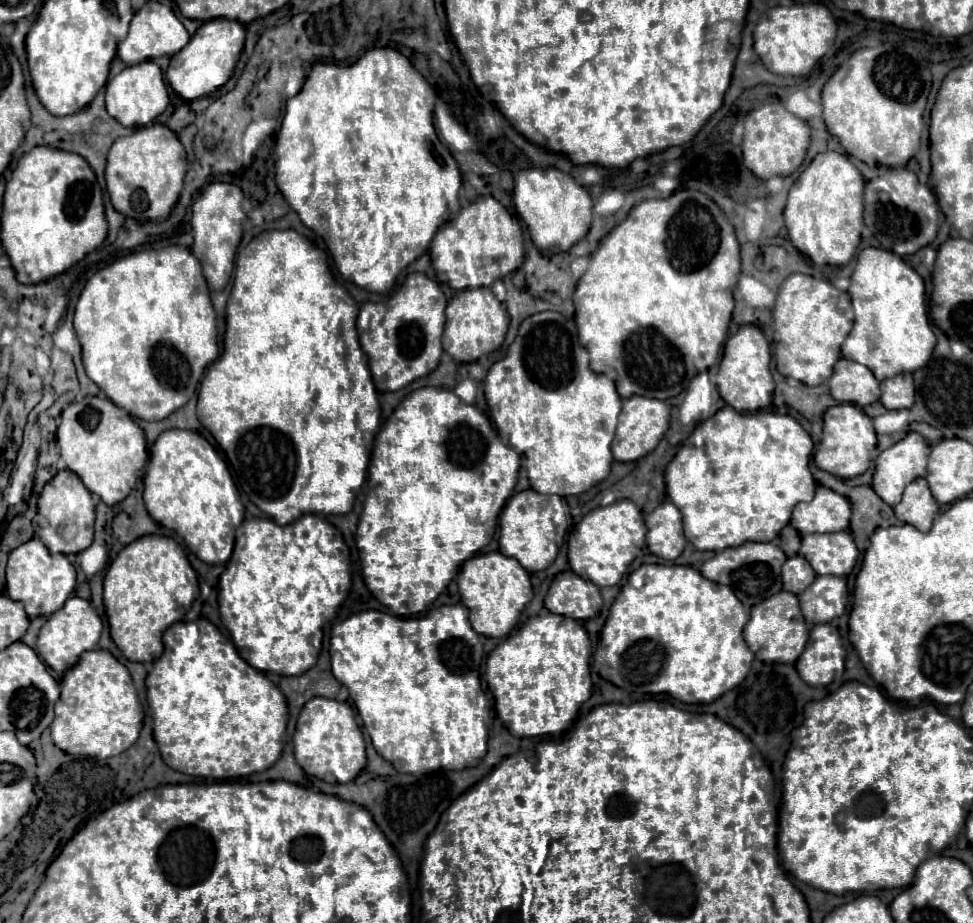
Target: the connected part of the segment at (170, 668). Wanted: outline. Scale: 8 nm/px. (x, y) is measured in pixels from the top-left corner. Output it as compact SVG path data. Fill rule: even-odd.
M198 618L198 620L180 620L176 624L172 624L166 632L164 632L164 654L154 662L148 678L146 678L146 688L148 688L148 704L152 710L152 720L154 720L154 740L160 748L162 760L176 772L182 774L190 774L190 776L202 776L202 778L216 778L216 780L232 780L232 778L240 778L240 776L248 776L254 772L262 772L266 768L270 768L282 752L282 736L286 732L286 722L288 722L288 706L286 706L286 698L280 692L280 688L276 684L272 684L260 670L252 668L246 660L240 658L236 646L206 618Z

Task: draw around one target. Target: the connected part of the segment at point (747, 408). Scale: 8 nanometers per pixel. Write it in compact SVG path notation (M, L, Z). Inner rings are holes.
M744 324L732 338L728 338L724 346L720 370L716 376L716 386L722 400L730 404L736 412L750 414L750 412L770 406L772 392L774 392L774 380L770 374L770 348L758 326Z

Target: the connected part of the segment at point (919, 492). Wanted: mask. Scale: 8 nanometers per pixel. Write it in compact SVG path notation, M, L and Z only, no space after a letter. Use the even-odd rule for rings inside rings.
M924 478L910 482L904 490L902 502L894 508L898 520L916 526L920 532L928 532L932 528L936 512L938 512L938 502L930 494L928 482Z

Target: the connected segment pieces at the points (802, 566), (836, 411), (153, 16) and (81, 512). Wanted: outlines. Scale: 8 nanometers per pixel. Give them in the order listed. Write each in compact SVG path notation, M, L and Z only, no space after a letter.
M792 556L782 566L784 590L792 594L800 594L802 590L806 590L812 584L812 578L816 578L816 572L808 564L808 560L802 556Z
M836 404L824 414L824 436L814 454L814 464L838 478L854 478L870 468L876 454L876 432L872 418L856 404Z
M146 2L146 6L134 14L130 22L130 32L118 46L118 56L126 64L138 64L158 56L174 56L188 44L188 40L190 40L190 34L186 32L184 24L176 18L172 8L160 2Z
M60 470L38 498L38 514L32 520L36 536L52 554L78 554L94 540L94 498L72 470Z

